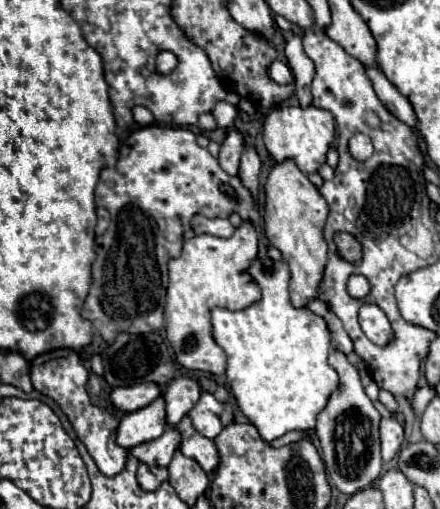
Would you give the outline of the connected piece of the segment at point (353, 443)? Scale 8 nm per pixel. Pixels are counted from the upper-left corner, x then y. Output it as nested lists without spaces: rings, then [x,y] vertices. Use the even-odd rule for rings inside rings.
[[[331,351],[331,367],[337,371],[341,383],[335,395],[331,395],[327,407],[317,415],[315,435],[319,441],[319,449],[323,453],[323,461],[327,467],[329,483],[341,493],[355,493],[363,487],[369,487],[381,473],[381,449],[379,449],[379,421],[381,415],[369,401],[357,369],[349,363],[349,359]]]

